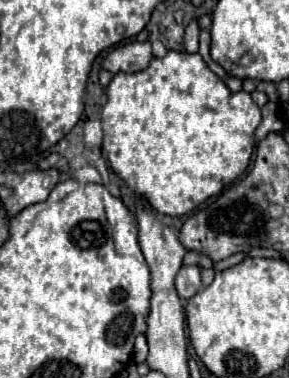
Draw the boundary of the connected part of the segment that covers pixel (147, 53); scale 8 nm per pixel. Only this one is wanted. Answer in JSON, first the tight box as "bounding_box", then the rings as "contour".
{"bounding_box":[103,42,153,74],"contour":[[[133,42],[127,46],[119,46],[103,60],[103,68],[111,74],[117,72],[141,72],[153,60],[151,42]]]}

